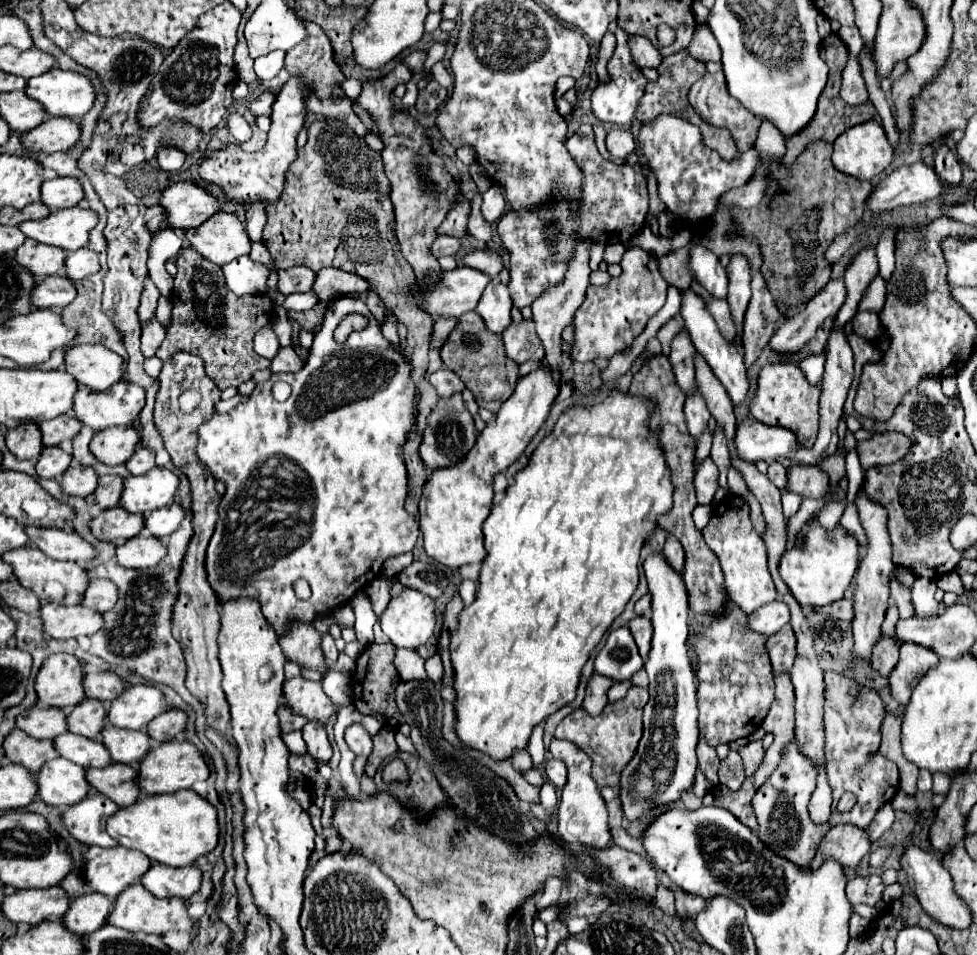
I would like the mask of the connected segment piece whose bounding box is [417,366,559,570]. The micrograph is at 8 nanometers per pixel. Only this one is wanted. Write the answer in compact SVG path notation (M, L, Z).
M541 366L519 380L513 396L505 400L495 420L485 426L485 430L477 436L475 446L463 460L447 468L437 468L425 482L417 520L419 530L423 530L423 548L435 562L457 570L463 564L481 562L485 558L487 552L483 548L481 526L491 512L493 478L519 460L531 438L549 416L551 404L559 394L553 374L547 374L545 368L547 366Z

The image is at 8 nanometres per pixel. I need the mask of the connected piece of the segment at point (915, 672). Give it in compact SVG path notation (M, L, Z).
M903 642L901 658L889 676L889 688L893 700L897 700L901 706L907 706L913 688L933 666L937 666L937 662L939 656L931 654L931 650L915 646L913 642Z

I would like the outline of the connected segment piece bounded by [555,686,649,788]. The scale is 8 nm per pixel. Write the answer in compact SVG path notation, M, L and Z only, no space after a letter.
M633 686L623 700L607 704L607 710L599 716L589 716L583 708L577 708L557 726L555 738L571 740L579 748L583 748L593 760L593 778L599 788L603 786L619 786L619 776L623 768L631 762L637 752L639 740L643 736L643 706L647 704L649 694L641 686Z

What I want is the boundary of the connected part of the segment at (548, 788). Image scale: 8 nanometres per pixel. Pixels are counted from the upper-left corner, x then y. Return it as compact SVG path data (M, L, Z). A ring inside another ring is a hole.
M545 782L545 784L541 786L541 806L543 806L547 812L553 812L555 806L557 806L557 794L555 794L555 788L553 788L549 782Z

